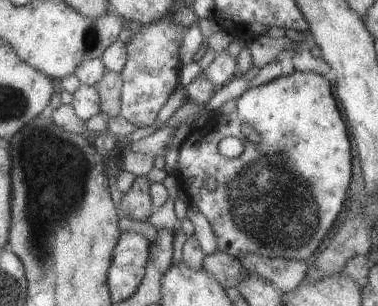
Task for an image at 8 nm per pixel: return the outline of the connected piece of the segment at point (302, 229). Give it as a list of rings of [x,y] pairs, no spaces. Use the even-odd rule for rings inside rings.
[[[294,71],[290,76],[280,76],[268,84],[259,86],[258,88],[250,88],[246,90],[240,98],[235,101],[236,109],[232,114],[222,114],[220,112],[213,113],[209,121],[202,127],[191,129],[186,136],[183,143],[180,144],[180,157],[178,161],[178,169],[175,172],[178,178],[178,188],[181,189],[189,202],[200,210],[201,214],[206,216],[210,222],[214,233],[218,236],[218,251],[224,254],[231,255],[238,259],[243,255],[254,254],[268,259],[285,259],[286,261],[308,261],[313,258],[314,252],[320,248],[324,237],[332,230],[333,223],[337,220],[342,208],[344,208],[344,198],[346,198],[346,190],[350,186],[352,180],[352,144],[348,138],[348,126],[342,120],[342,112],[336,106],[334,94],[330,82],[320,74],[315,74],[309,71]],[[243,123],[250,125],[254,131],[260,136],[260,142],[257,144],[250,142],[242,133]],[[227,137],[236,137],[242,141],[244,145],[244,152],[239,158],[229,159],[220,154],[218,144],[222,139]],[[207,175],[214,176],[216,179],[216,190],[210,191],[205,184],[205,177]]]

